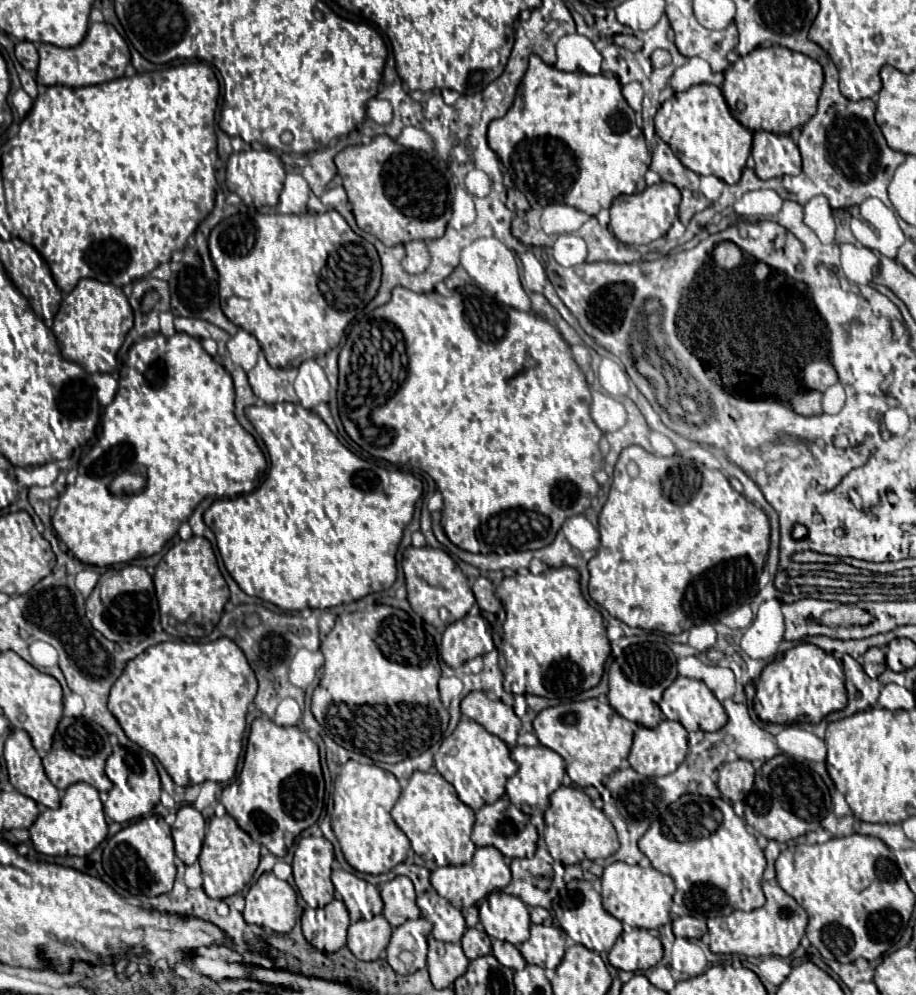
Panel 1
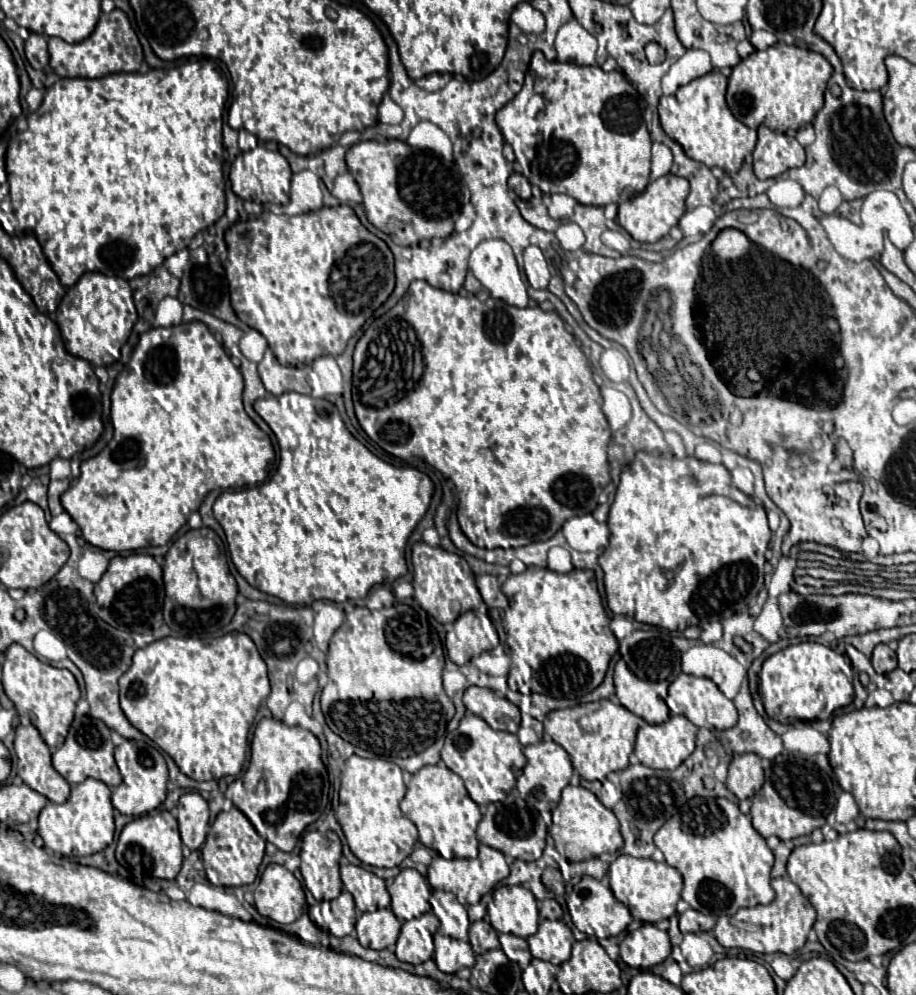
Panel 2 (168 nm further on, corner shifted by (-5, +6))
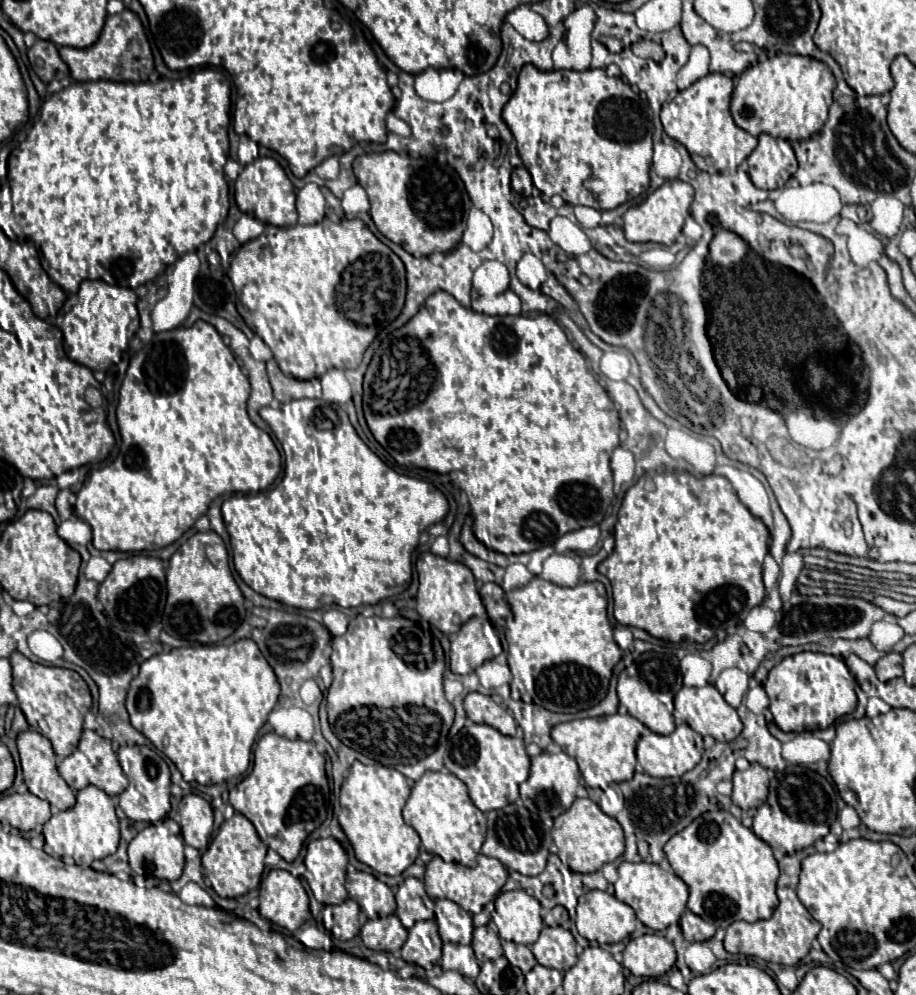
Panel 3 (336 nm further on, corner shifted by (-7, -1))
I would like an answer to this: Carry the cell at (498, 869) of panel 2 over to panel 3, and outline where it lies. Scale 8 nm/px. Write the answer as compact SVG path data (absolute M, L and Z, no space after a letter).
M478 854L478 866L476 868L466 868L462 864L448 864L442 858L434 856L428 864L426 864L426 874L424 874L424 884L426 884L426 892L432 900L438 898L446 898L456 902L460 908L464 908L470 914L478 914L490 900L494 900L500 892L500 888L504 886L508 878L508 870L496 860L496 858L488 858L484 854Z

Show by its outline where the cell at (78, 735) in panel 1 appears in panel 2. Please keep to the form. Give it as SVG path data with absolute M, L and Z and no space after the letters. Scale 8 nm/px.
M90 715L74 717L64 745L60 745L52 753L52 765L70 785L82 783L88 777L106 781L108 787L116 787L122 783L122 777L120 777L118 767L114 763L114 743L110 739L110 729L102 721L98 721Z

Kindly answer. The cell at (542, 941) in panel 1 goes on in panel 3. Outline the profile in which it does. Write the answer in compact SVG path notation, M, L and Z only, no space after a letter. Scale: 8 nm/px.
M544 926L540 938L530 946L538 964L566 972L576 964L576 940L570 930Z

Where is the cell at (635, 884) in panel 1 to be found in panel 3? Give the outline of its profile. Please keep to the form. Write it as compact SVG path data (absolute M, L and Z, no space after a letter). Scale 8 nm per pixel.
M622 862L618 866L618 880L614 882L614 888L616 888L616 898L632 906L638 920L652 930L668 928L670 924L678 922L686 910L688 886L674 872L664 872L658 864Z

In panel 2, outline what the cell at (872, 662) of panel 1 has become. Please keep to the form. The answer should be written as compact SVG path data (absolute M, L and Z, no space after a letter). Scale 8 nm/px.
M884 643L874 649L874 653L872 653L870 659L872 659L872 665L874 665L876 673L888 673L888 671L892 671L892 669L898 667L894 649L890 645L884 645Z

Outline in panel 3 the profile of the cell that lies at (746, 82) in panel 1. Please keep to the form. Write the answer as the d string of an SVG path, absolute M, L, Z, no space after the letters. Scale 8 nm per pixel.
M776 54L744 70L732 94L732 118L752 136L762 132L784 140L806 140L820 132L832 104L834 76L826 64L798 54Z

